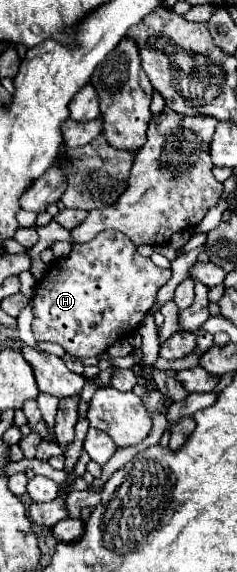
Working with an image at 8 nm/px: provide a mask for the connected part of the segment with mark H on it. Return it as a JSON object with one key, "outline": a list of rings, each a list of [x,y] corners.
{"outline":[[[105,230],[85,244],[73,244],[71,256],[53,262],[47,276],[35,288],[35,340],[55,342],[79,358],[99,356],[139,326],[155,304],[157,290],[169,278],[171,270],[157,268],[117,230]]]}

